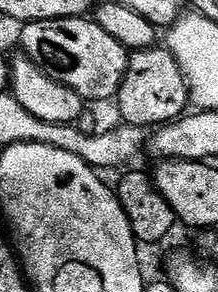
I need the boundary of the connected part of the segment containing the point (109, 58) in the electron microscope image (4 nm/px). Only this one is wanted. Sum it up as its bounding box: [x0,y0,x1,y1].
[19,17,129,102]

